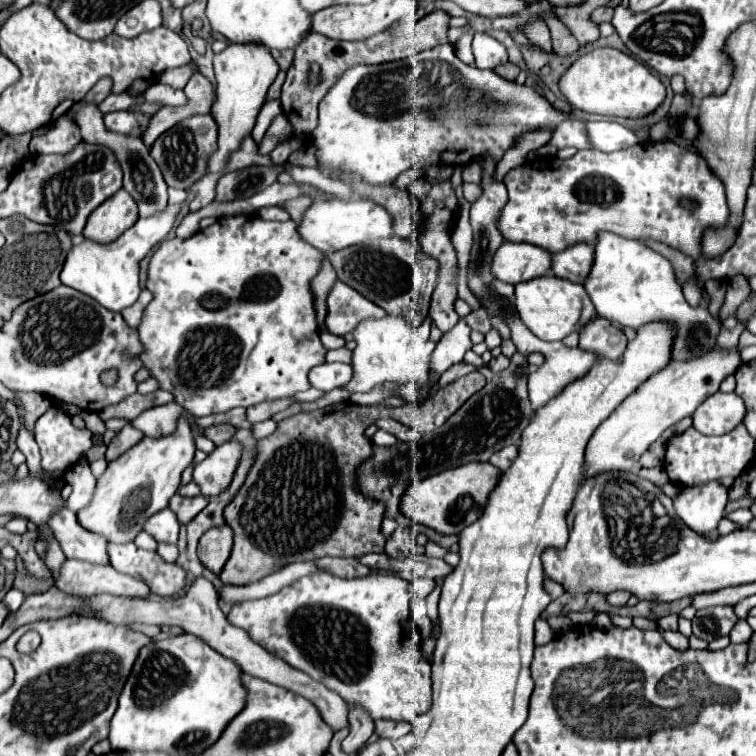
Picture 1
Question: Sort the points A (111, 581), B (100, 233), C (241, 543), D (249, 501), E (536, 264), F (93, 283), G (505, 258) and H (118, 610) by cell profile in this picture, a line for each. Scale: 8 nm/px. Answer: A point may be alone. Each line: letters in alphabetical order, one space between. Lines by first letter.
A
B
C D
E G
F
H

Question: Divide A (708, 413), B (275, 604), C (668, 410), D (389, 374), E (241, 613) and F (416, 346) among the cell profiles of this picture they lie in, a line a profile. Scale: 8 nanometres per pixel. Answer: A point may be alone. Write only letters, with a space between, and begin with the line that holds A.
A
B E
C
D F

